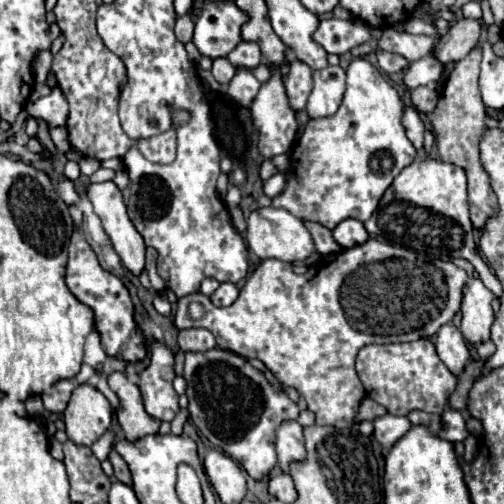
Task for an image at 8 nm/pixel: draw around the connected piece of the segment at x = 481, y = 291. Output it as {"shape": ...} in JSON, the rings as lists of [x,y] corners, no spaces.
{"shape":[[[474,278],[464,290],[460,330],[464,338],[472,344],[482,344],[490,340],[490,326],[494,322],[492,298],[494,294],[478,278]]]}

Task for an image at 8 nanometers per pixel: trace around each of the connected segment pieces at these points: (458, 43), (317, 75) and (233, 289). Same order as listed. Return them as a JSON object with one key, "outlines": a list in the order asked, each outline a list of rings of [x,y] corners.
{"outlines":[[[[462,18],[456,24],[452,24],[448,34],[442,36],[434,48],[436,60],[440,64],[462,60],[476,46],[480,30],[482,30],[480,24],[476,20],[468,20],[468,18]]],[[[328,66],[314,72],[314,88],[308,98],[306,112],[310,118],[332,116],[346,90],[346,72],[340,66]]],[[[224,282],[224,284],[220,284],[220,288],[210,296],[210,300],[212,300],[214,306],[230,306],[230,304],[236,300],[238,292],[240,292],[240,290],[238,290],[236,284]]]]}

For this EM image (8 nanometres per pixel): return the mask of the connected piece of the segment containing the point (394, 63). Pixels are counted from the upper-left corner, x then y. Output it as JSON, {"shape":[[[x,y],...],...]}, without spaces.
{"shape":[[[376,48],[376,58],[378,58],[378,66],[384,72],[402,72],[404,68],[408,68],[408,60],[404,60],[404,56],[400,54],[392,54],[392,52],[384,52],[380,48]]]}

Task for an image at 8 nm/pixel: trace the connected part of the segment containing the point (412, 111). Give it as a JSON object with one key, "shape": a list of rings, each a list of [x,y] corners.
{"shape":[[[406,106],[404,114],[402,114],[402,126],[406,130],[408,140],[412,142],[412,146],[416,150],[422,150],[422,142],[424,142],[424,122],[420,120],[416,108]]]}

